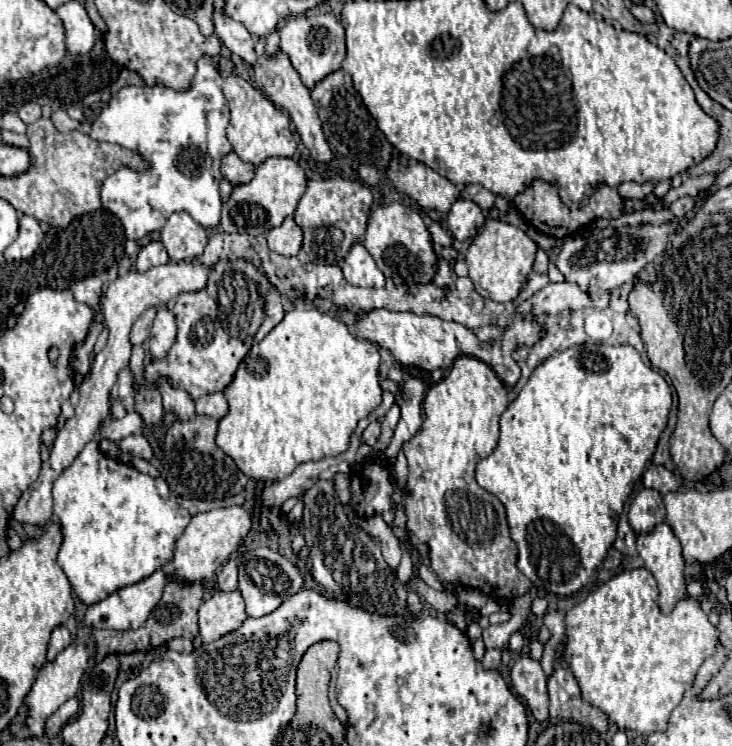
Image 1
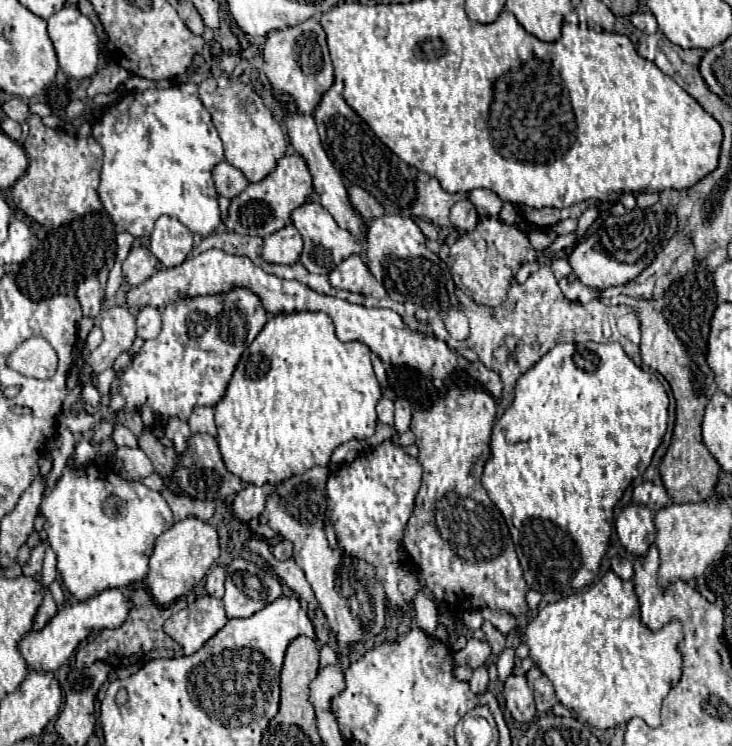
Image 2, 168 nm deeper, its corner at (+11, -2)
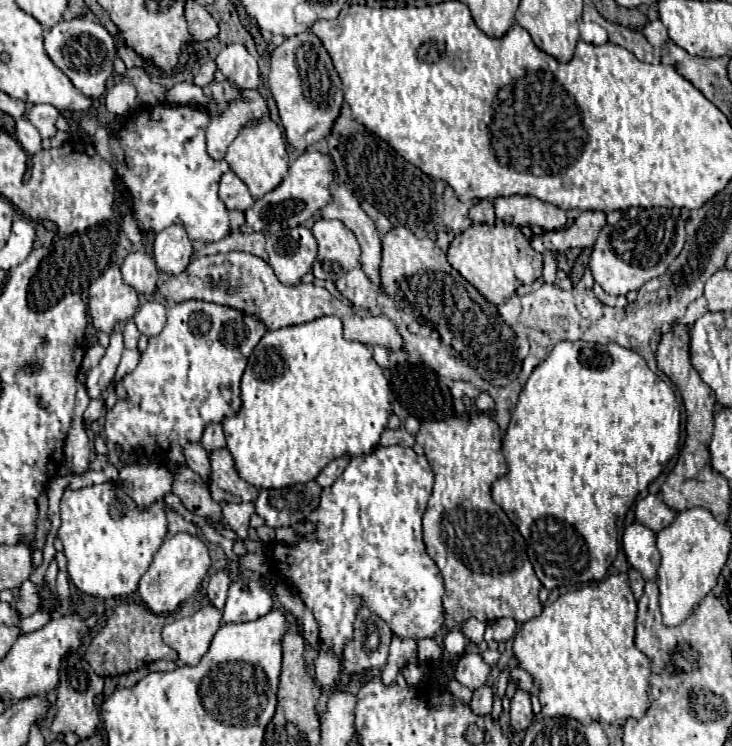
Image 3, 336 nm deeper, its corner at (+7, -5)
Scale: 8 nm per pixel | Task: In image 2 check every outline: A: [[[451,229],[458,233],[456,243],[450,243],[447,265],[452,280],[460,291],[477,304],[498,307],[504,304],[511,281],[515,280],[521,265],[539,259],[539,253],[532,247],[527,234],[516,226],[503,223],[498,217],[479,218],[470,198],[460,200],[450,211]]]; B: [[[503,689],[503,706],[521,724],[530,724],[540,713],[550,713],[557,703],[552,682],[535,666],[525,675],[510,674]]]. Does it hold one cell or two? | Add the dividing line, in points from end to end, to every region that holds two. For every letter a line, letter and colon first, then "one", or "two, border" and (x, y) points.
A: two, border (479, 218), (476, 226), (471, 230), (458, 233)
B: two, border (525, 675), (525, 680), (532, 691), (533, 703), (538, 713)

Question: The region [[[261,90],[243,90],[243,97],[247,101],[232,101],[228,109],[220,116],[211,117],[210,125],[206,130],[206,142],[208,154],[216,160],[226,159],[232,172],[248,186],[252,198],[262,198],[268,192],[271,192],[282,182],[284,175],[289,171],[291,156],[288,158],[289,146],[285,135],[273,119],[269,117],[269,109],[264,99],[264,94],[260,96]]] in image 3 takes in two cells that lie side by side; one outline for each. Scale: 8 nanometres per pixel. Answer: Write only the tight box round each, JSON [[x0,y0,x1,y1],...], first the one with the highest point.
[[206,89,269,159],[225,116,291,199]]

